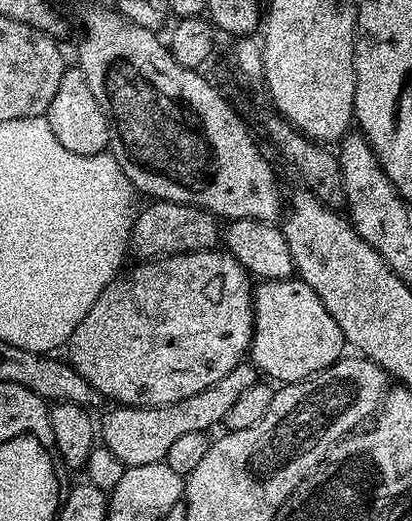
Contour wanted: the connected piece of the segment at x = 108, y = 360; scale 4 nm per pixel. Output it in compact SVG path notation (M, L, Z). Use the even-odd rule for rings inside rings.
M221 248L196 250L190 254L170 254L168 258L142 261L126 278L114 278L111 284L107 284L107 288L103 288L103 292L99 292L99 300L91 304L91 312L87 312L83 320L79 320L79 328L75 328L75 332L69 337L67 361L79 372L79 376L83 376L83 380L87 380L87 384L97 389L102 399L114 398L117 401L114 403L121 406L170 406L179 400L187 400L187 396L195 396L203 392L203 388L211 388L211 384L223 380L223 376L227 376L227 372L235 369L246 357L253 330L251 294L250 291L249 294L247 292L248 280L250 281L245 267L240 266L232 254Z

